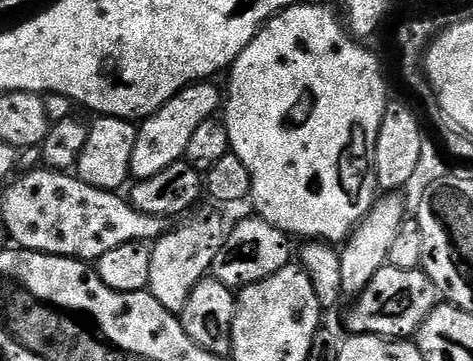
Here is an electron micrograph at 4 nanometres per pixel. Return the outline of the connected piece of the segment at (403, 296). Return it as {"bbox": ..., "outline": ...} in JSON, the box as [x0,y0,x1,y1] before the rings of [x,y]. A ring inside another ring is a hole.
{"bbox":[345,265,439,340],"outline":[[[386,265],[375,272],[375,280],[363,288],[361,294],[352,299],[353,307],[345,314],[345,326],[350,335],[374,334],[380,338],[409,340],[416,335],[418,328],[431,316],[439,304],[437,285],[424,270],[408,270]]]}

